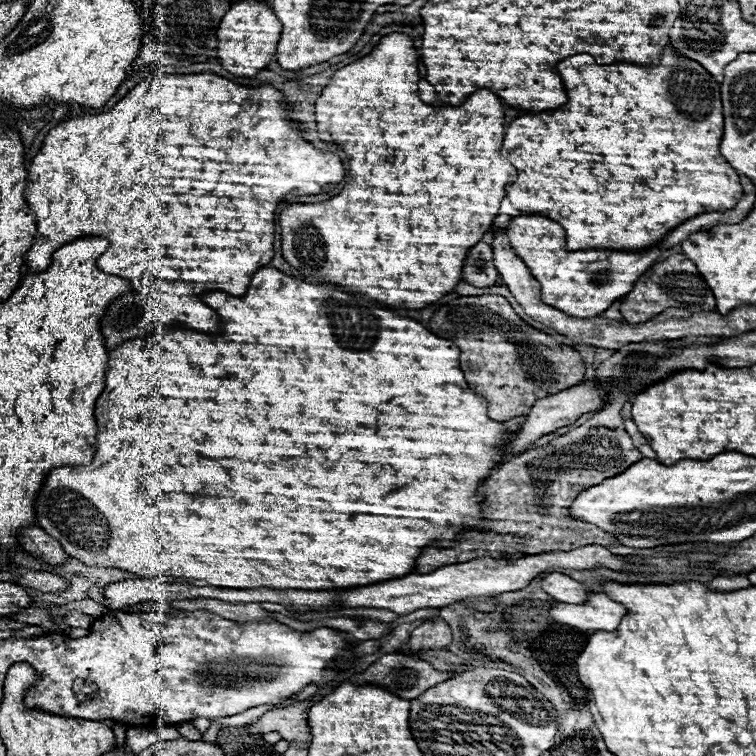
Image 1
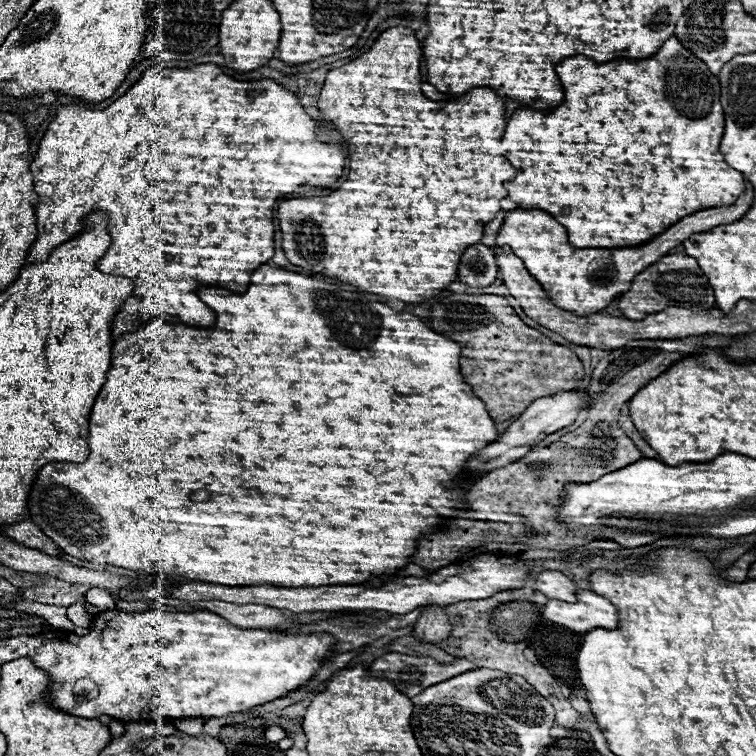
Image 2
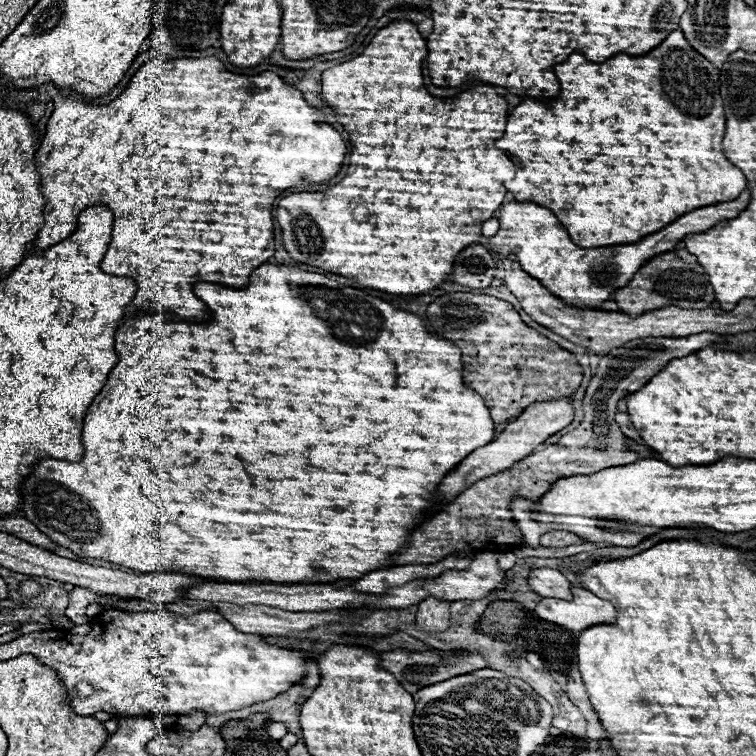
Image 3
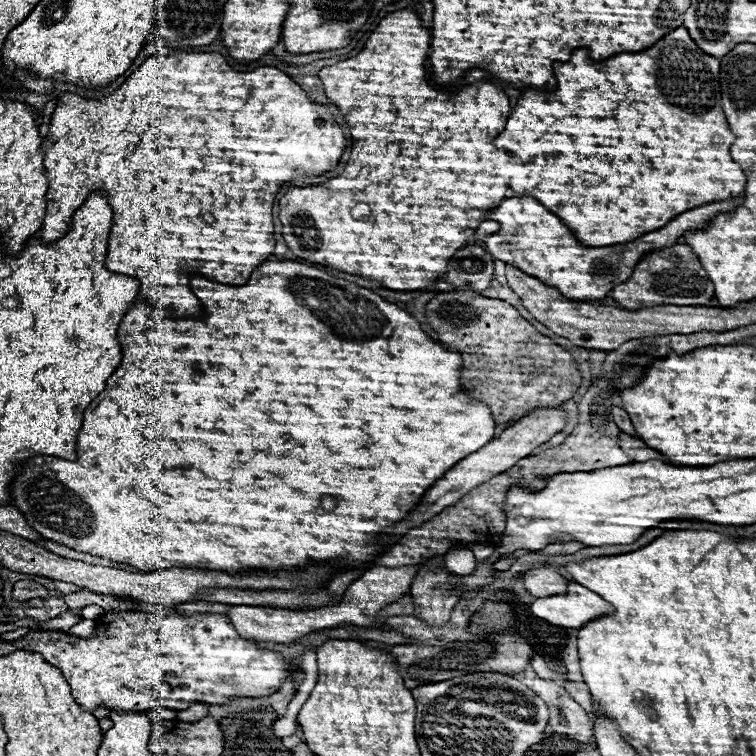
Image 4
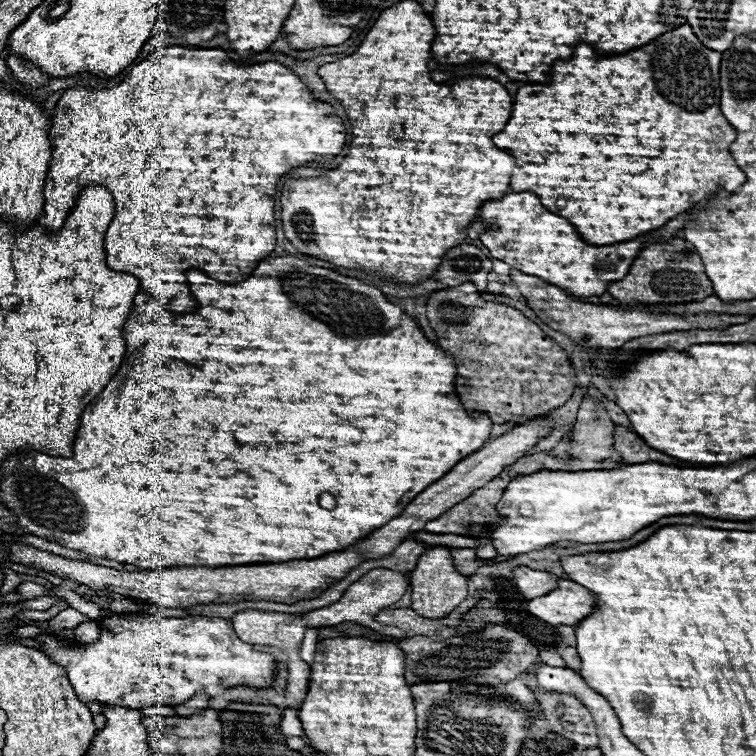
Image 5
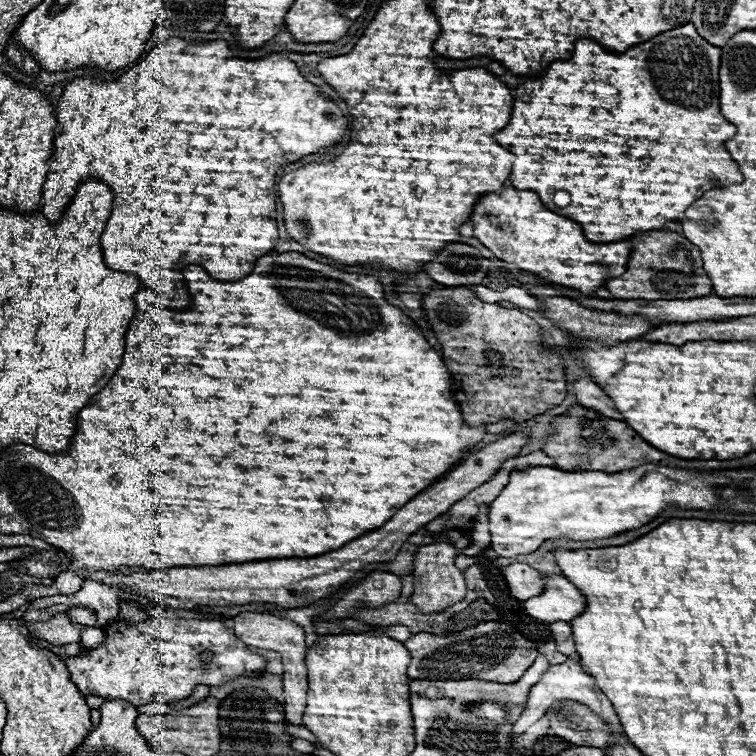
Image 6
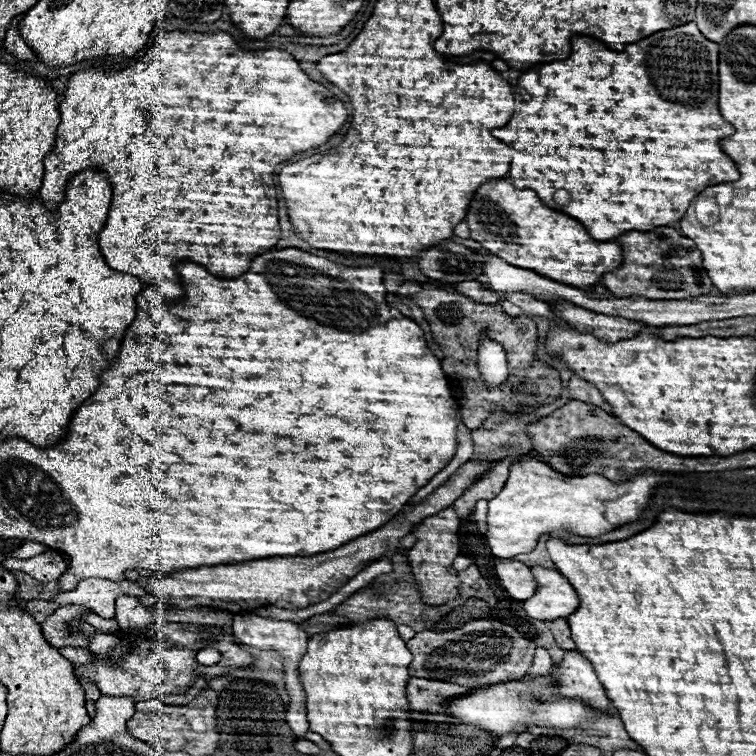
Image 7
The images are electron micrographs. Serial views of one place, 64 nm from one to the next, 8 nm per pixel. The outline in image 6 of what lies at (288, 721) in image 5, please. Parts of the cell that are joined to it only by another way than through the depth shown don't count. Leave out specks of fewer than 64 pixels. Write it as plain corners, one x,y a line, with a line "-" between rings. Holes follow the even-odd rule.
286,722
286,730
288,730
288,734
294,736
294,738
304,738
304,740
308,740
308,742
312,742
312,744
318,744
318,742
314,740
314,734
312,734
310,730
306,730
304,726
292,726
290,722

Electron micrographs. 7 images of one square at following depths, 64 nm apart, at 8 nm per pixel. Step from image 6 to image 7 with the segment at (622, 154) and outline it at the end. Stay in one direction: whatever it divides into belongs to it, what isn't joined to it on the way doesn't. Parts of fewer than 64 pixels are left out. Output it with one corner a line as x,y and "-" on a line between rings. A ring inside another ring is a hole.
688,22
684,26
676,26
670,30
662,30
656,32
640,42
628,44
626,50
622,52
614,52
608,50
600,40
590,38
590,36
574,36
572,38
572,54
568,60
558,60
558,62
550,62
544,66
536,66
528,72
524,72
514,88
514,98
516,98
516,110
510,118
510,122
502,128
496,128
492,134
502,140
504,144
512,146
514,150
528,150
528,154
538,156
540,158
540,172
538,172
538,180
514,180
516,188
520,190
534,190
540,200
558,210
564,212
572,218
576,218
594,240
600,242
610,242
616,240
616,236
622,236
624,232
630,230
652,230
658,226
666,226
670,222
678,222
686,208
690,206
690,202
708,186
716,186
716,184
724,184
724,182
736,182
740,178
736,164
728,158
728,154
720,148
718,140
732,136
734,128
732,124
728,124
718,110
718,44
706,40
700,30
696,28
694,22
-
556,190
568,190
572,200
566,206
556,206
552,200
552,194

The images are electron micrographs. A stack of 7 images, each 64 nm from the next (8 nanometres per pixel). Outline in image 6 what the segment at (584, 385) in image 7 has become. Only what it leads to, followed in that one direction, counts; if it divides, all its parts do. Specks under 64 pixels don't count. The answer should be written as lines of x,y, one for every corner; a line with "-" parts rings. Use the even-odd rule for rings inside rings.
578,380
578,382
574,382
574,390
576,390
576,398
578,398
578,402
582,406
594,408
594,410
602,412
608,418
624,422
624,416
620,416
620,412
612,404
612,400
608,400
608,396
592,380

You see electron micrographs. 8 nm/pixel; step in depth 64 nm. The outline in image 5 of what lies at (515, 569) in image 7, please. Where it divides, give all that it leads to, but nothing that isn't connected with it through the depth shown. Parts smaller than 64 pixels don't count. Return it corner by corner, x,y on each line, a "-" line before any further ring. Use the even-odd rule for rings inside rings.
516,568
514,570
514,582
518,584
518,592
532,600
536,596
544,596
552,590
556,590
558,576
544,572
544,570
530,570
530,568

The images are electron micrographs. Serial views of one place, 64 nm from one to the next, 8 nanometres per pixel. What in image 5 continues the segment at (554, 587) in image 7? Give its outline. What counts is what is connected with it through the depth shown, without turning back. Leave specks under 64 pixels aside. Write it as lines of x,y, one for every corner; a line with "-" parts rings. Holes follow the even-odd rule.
560,580
558,588
552,590
546,596
540,598
532,598
528,602
528,612
552,626
576,626
578,622
582,622
586,616
590,616
594,612
594,608
598,606
596,596
592,596
592,592
588,592
584,586
572,582
572,580

